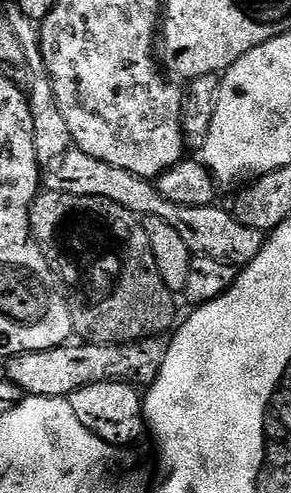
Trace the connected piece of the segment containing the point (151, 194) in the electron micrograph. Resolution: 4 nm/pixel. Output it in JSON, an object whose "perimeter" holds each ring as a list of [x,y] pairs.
{"perimeter":[[[81,150],[65,152],[57,161],[58,169],[51,178],[51,189],[76,194],[77,196],[95,196],[109,198],[120,206],[139,214],[161,216],[174,226],[195,253],[212,256],[216,260],[225,260],[228,264],[245,266],[257,258],[264,243],[263,229],[253,228],[238,220],[233,211],[226,212],[219,206],[192,208],[171,203],[156,191],[155,185],[147,177],[112,166],[100,158],[92,158],[92,154]]]}

